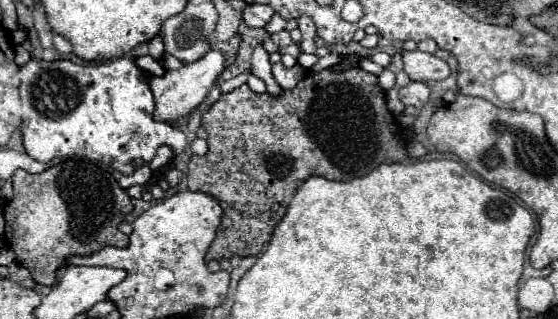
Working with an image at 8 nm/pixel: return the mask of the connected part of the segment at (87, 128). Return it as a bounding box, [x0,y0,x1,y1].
[21,58,187,170]

